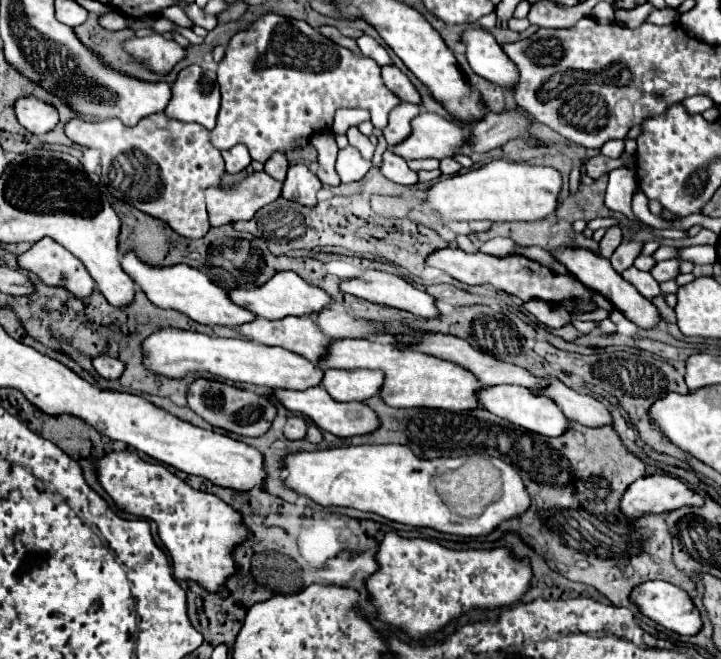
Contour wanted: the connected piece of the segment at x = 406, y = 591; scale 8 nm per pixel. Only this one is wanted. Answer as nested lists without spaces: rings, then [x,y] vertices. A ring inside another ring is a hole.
[[[388,532],[376,554],[380,570],[368,578],[368,590],[388,624],[402,626],[412,638],[440,630],[470,608],[510,606],[528,590],[532,570],[526,558],[514,558],[506,548],[448,550],[430,540],[406,540]]]

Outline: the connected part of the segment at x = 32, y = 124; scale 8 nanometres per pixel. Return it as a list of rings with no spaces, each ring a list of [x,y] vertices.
[[[22,96],[16,100],[14,106],[16,120],[32,134],[46,134],[58,124],[58,112],[52,104],[36,98],[36,96]]]

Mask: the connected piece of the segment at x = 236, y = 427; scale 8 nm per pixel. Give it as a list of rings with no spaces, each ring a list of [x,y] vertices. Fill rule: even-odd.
[[[202,376],[194,378],[194,382],[188,388],[186,398],[188,398],[188,406],[198,416],[202,416],[206,422],[210,422],[212,426],[224,428],[226,432],[240,434],[240,436],[262,436],[262,434],[266,434],[276,412],[278,412],[268,396],[248,392],[248,390],[242,390],[242,388],[230,386],[226,382],[202,378]]]

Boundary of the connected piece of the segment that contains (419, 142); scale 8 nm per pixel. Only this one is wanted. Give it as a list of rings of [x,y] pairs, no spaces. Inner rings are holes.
[[[420,112],[412,120],[412,134],[392,148],[398,156],[412,158],[454,158],[470,144],[470,132],[456,120],[442,118],[434,112]]]

